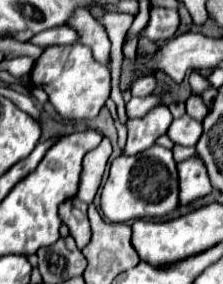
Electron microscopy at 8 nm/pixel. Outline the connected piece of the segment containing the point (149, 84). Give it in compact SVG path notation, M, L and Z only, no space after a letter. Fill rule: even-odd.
M148 75L148 77L142 77L138 79L134 85L132 85L132 95L136 97L146 97L146 95L152 95L154 89L158 85L158 79L154 75Z

